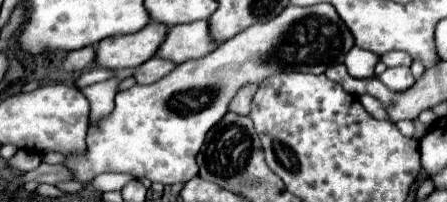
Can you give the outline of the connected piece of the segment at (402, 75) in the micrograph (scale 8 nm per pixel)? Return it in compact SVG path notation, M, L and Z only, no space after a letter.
M393 67L393 69L387 69L383 75L379 75L379 79L381 79L381 83L387 89L391 89L395 93L403 93L409 87L413 87L413 83L415 83L409 67Z

